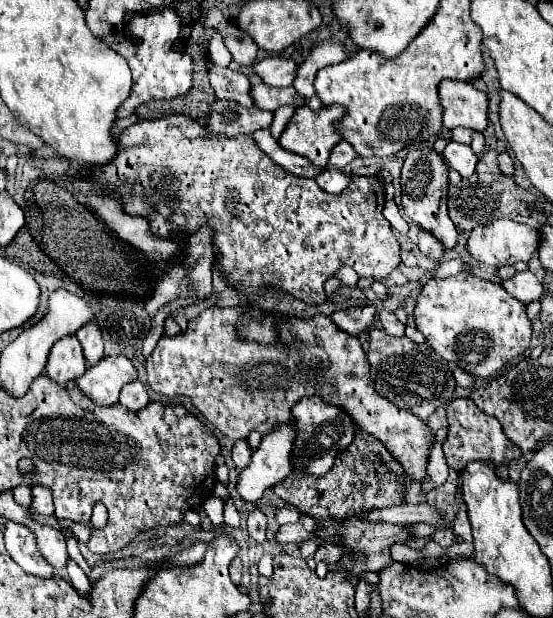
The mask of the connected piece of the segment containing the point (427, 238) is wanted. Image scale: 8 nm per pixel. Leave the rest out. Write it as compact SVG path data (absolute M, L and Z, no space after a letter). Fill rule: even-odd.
M420 229L420 233L418 233L418 247L420 247L422 255L426 255L428 259L434 259L434 261L438 261L444 253L444 247L440 247L440 239L436 239L430 231L424 231L424 229Z

